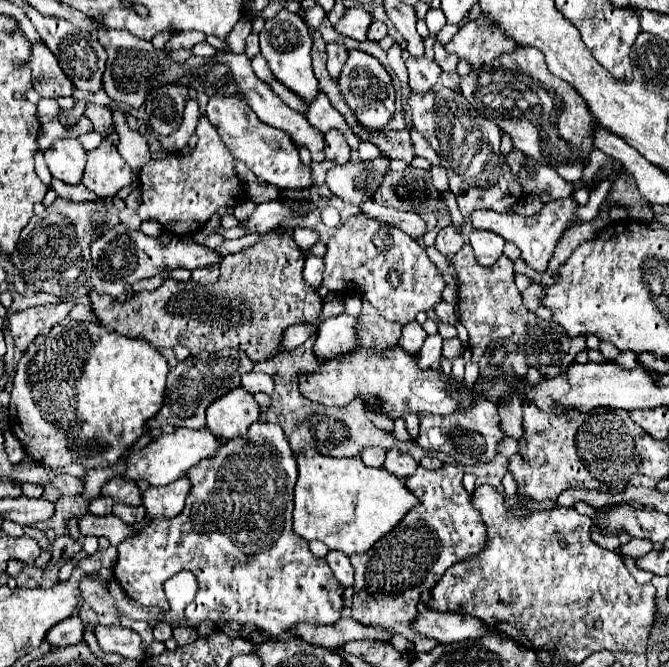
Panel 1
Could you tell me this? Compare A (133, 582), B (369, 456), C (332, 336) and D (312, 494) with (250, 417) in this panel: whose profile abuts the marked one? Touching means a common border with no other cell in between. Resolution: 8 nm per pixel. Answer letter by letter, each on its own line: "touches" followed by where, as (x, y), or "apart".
A: touches (243, 434)
B: apart
C: apart
D: apart

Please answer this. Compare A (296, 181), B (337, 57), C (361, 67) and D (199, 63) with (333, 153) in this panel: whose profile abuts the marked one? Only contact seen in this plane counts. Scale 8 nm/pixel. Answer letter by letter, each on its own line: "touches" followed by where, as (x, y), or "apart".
A: apart
B: apart
C: apart
D: touches (323, 146)

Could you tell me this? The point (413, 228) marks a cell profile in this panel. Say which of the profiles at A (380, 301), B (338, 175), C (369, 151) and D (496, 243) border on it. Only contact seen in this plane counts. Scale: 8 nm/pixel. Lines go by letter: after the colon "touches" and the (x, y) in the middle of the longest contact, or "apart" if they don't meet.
A: touches (388, 224)
B: touches (364, 200)
C: apart
D: apart

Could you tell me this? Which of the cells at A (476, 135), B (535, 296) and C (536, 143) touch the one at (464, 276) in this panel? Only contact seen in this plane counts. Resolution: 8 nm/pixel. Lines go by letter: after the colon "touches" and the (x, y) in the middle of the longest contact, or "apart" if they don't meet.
A: apart
B: touches (524, 304)
C: apart

